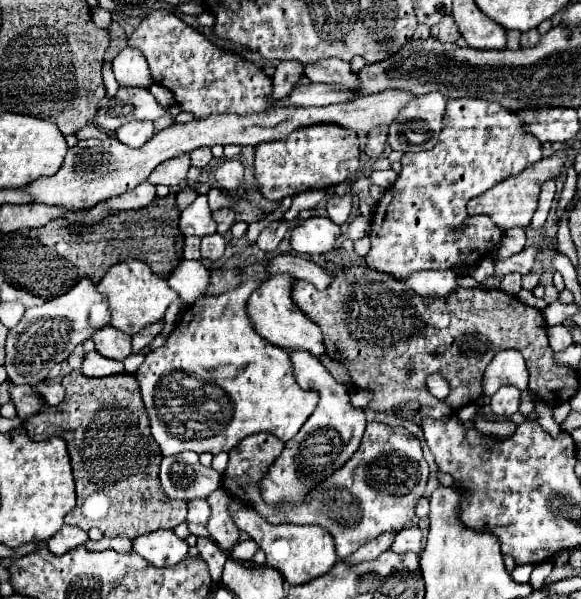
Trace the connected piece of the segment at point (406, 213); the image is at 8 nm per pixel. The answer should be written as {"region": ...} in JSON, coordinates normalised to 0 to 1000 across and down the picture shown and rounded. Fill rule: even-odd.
{"region":[[[816,162],[771,165],[761,219],[747,249],[726,255],[695,255],[692,285],[682,306],[651,336],[651,349],[640,362],[640,416],[630,429],[633,446],[688,466],[695,459],[706,459],[709,452],[788,449],[795,442],[812,446],[816,439],[830,436],[840,419],[847,422],[854,406],[864,399],[864,389],[854,386],[854,376],[836,359],[806,359],[802,339],[812,329],[847,316],[854,306],[892,292],[895,285],[902,285],[902,279],[929,269],[929,259],[933,242],[923,239],[923,232],[916,232],[916,225],[909,225],[902,212],[895,212],[892,192],[878,189],[864,175]]]}

